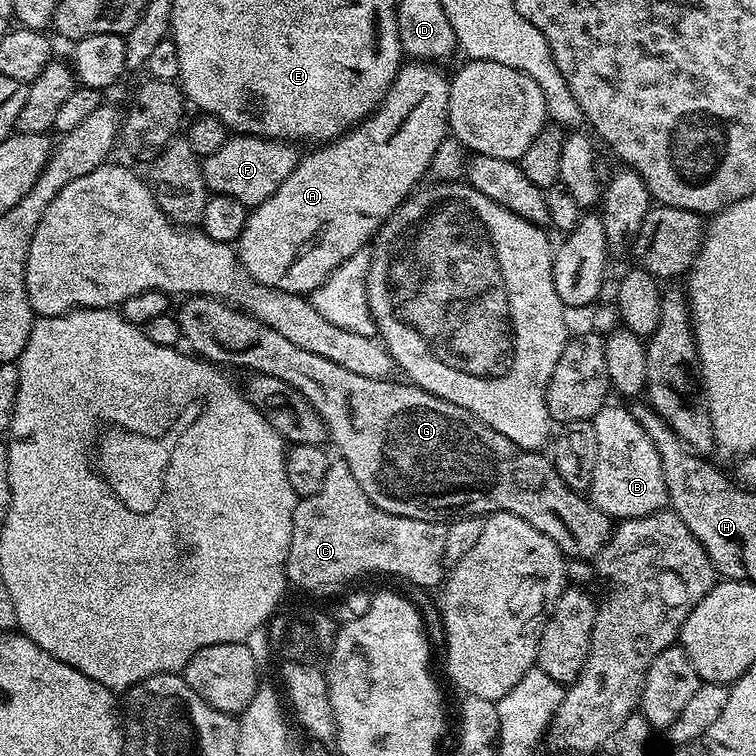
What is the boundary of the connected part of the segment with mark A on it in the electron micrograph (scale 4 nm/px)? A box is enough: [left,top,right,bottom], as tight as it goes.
[238,62,450,294]

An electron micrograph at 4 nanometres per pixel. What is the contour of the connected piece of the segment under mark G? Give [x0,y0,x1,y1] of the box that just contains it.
[175,296,613,562]

